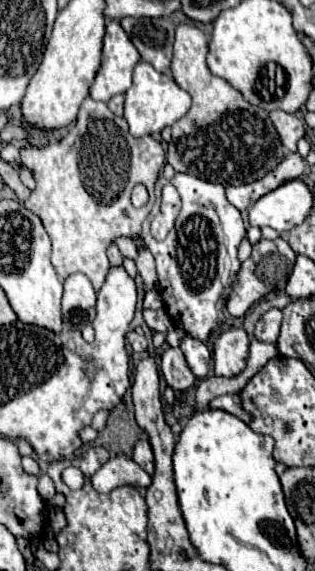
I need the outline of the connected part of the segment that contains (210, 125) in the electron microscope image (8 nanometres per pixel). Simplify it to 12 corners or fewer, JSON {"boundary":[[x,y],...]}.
{"boundary":[[177,27],[171,73],[191,95],[167,163],[225,187],[287,155],[269,115],[209,71]]}

